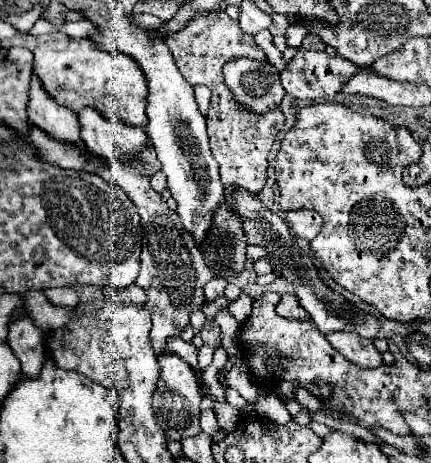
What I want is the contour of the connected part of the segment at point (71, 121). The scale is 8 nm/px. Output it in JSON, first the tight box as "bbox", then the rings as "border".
{"bbox":[28,75,82,143],"border":[[[38,75],[30,77],[30,89],[28,89],[28,119],[42,127],[44,131],[50,131],[54,137],[66,141],[66,143],[82,143],[78,133],[78,119],[72,109],[66,105],[60,105],[54,101],[54,97],[42,87],[42,81]]]}

